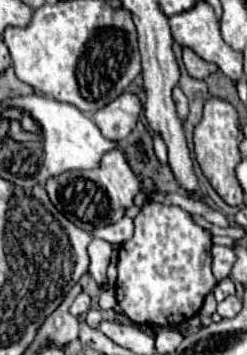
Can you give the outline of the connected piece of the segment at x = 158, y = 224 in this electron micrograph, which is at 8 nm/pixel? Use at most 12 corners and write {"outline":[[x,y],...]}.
{"outline":[[147,201],[119,249],[115,295],[179,327],[215,285],[211,233]]}

